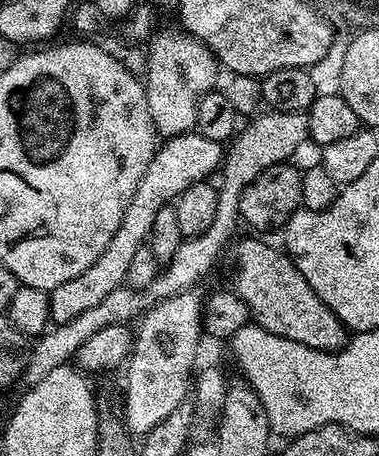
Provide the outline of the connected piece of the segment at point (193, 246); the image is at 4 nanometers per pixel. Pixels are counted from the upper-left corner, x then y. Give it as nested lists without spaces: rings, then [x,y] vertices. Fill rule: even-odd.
[[[264,111],[253,116],[245,125],[248,126],[245,129],[243,126],[233,136],[218,170],[218,178],[220,177],[216,191],[218,215],[214,215],[214,223],[210,223],[210,227],[202,235],[184,239],[181,246],[178,247],[177,254],[170,259],[168,265],[159,270],[156,278],[145,289],[134,290],[128,288],[126,284],[119,285],[114,291],[110,291],[110,295],[106,295],[106,299],[86,307],[86,311],[74,315],[74,319],[53,324],[45,329],[30,345],[26,370],[28,370],[28,382],[31,386],[37,385],[42,378],[50,375],[50,371],[54,371],[54,367],[69,364],[75,358],[77,351],[86,343],[86,339],[90,339],[90,335],[102,331],[102,327],[128,325],[135,318],[143,317],[157,301],[165,301],[168,297],[196,287],[196,284],[207,275],[212,264],[215,263],[216,256],[223,251],[224,244],[228,240],[231,242],[237,236],[236,225],[241,224],[240,200],[245,187],[259,173],[266,171],[266,167],[283,165],[292,159],[292,156],[299,151],[300,144],[309,140],[308,119],[304,113]]]

